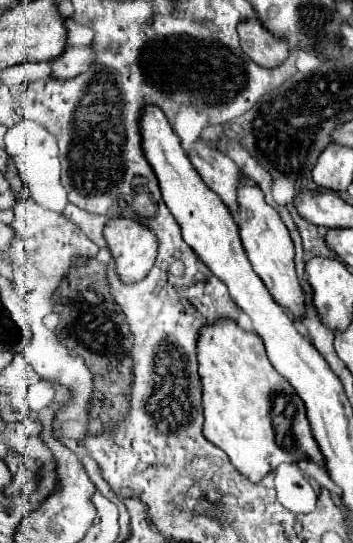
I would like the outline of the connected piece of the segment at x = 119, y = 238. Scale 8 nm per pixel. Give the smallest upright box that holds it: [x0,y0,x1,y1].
[104,217,158,281]

